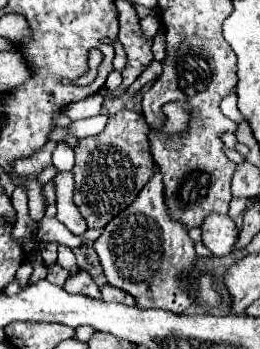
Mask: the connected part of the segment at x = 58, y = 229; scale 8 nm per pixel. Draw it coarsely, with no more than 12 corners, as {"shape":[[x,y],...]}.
{"shape":[[57,218],[39,222],[41,242],[57,242],[76,248],[79,236],[73,236]]}

